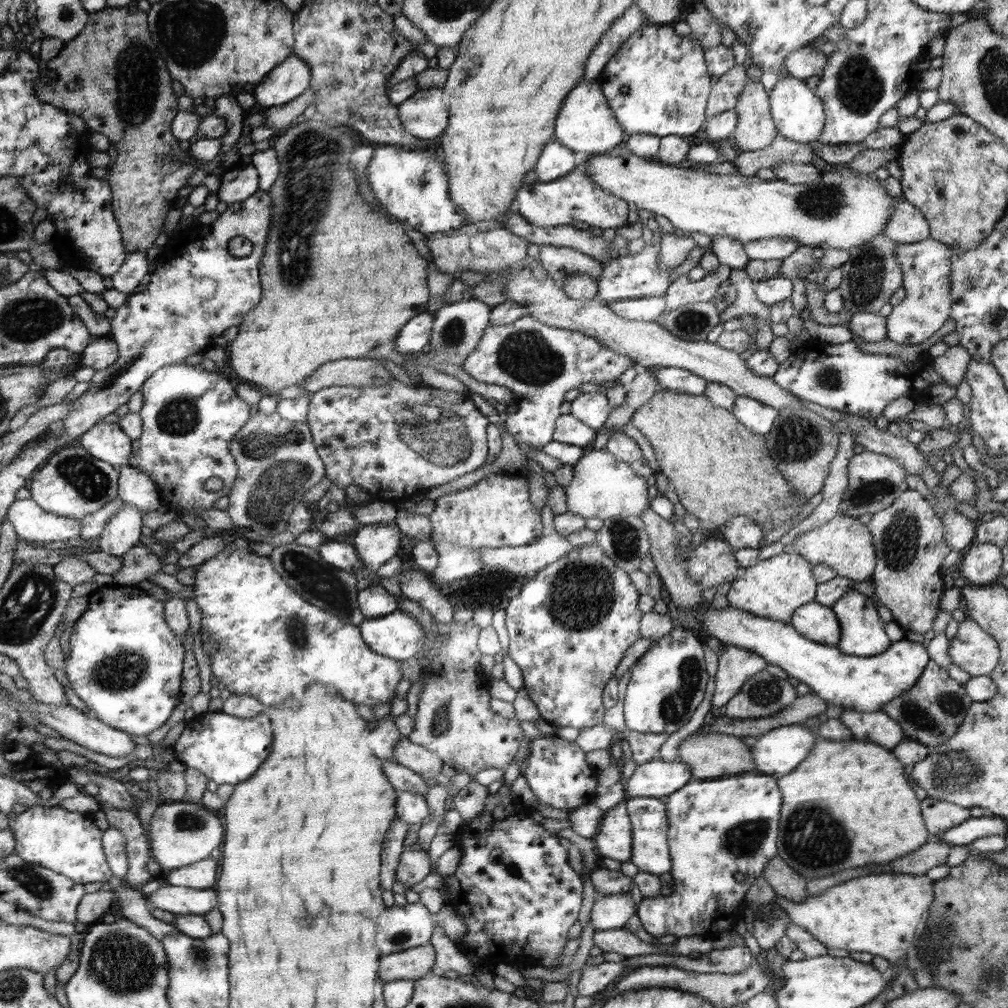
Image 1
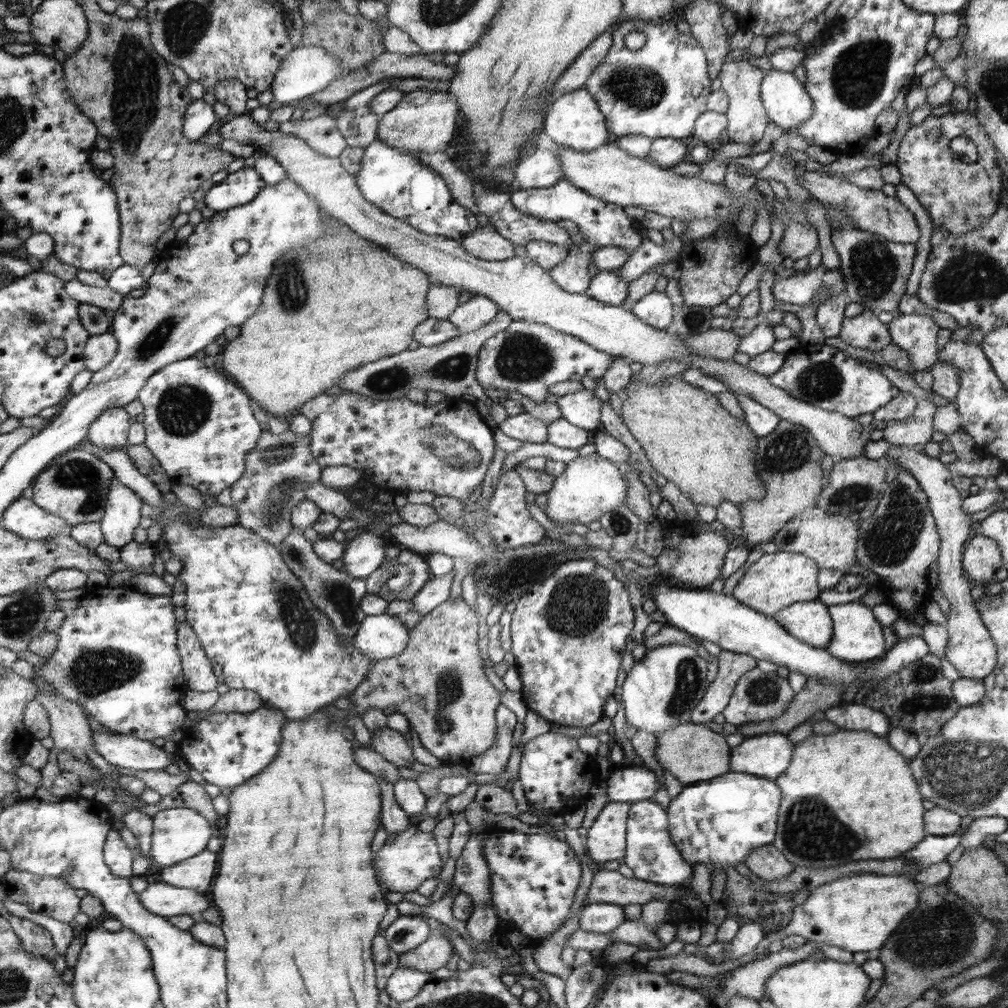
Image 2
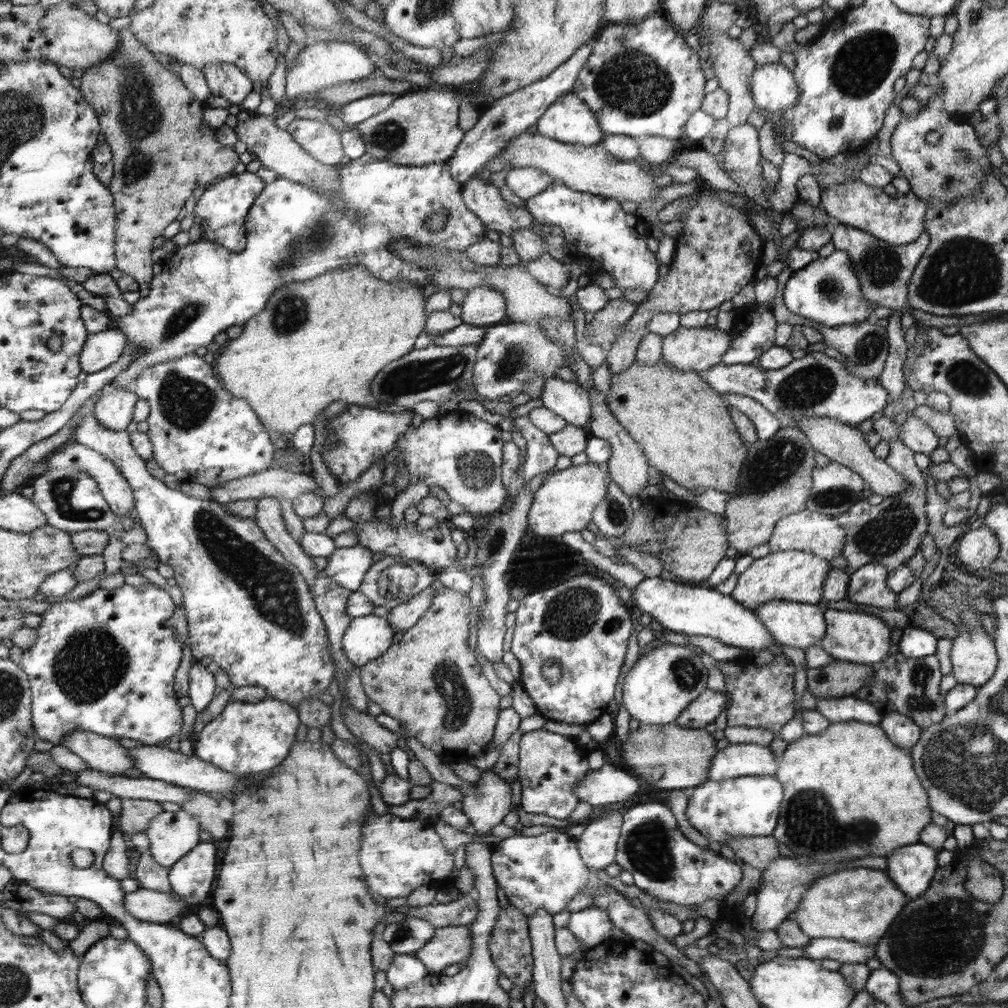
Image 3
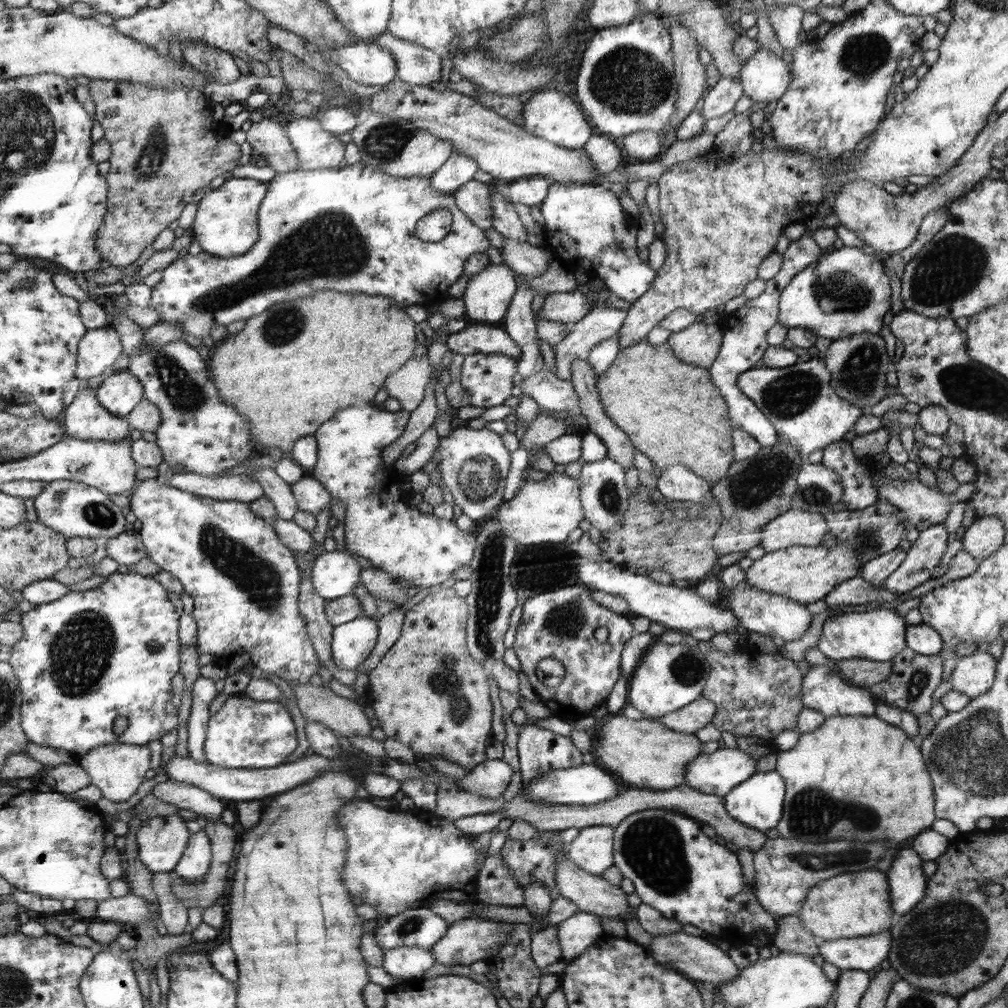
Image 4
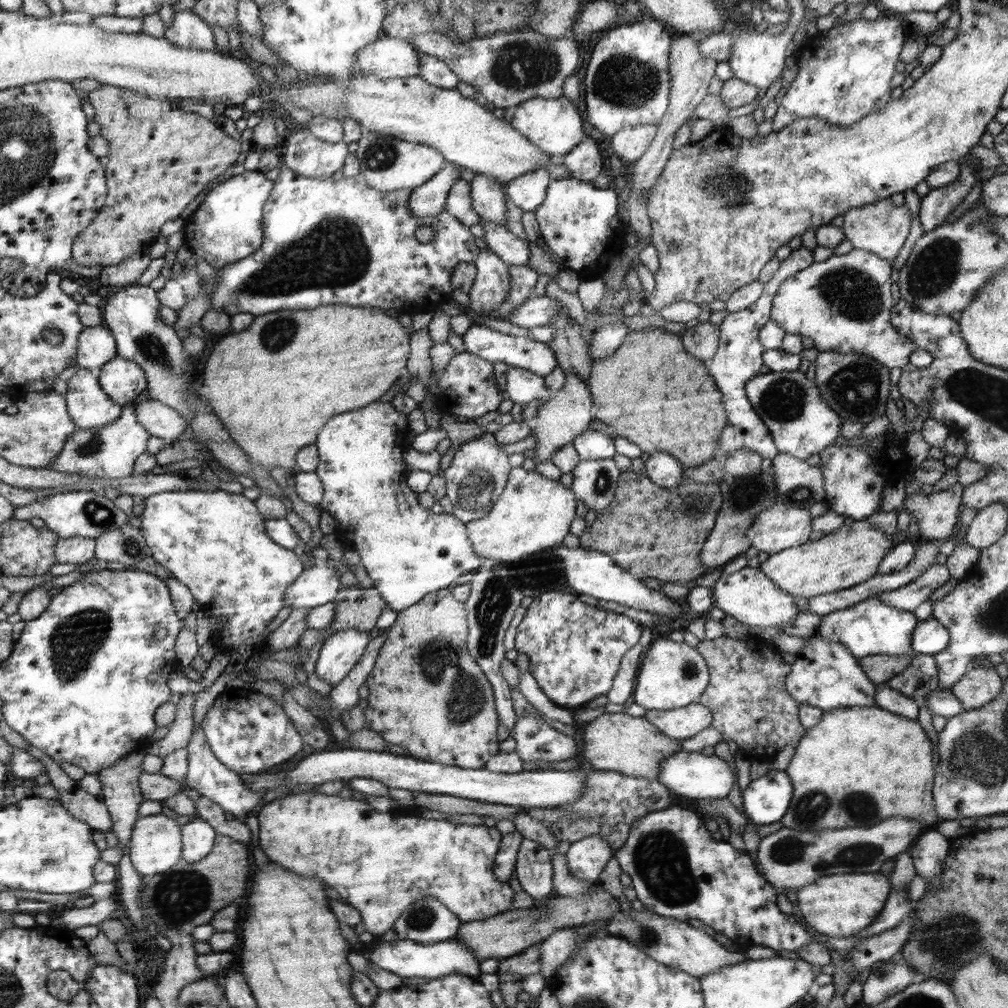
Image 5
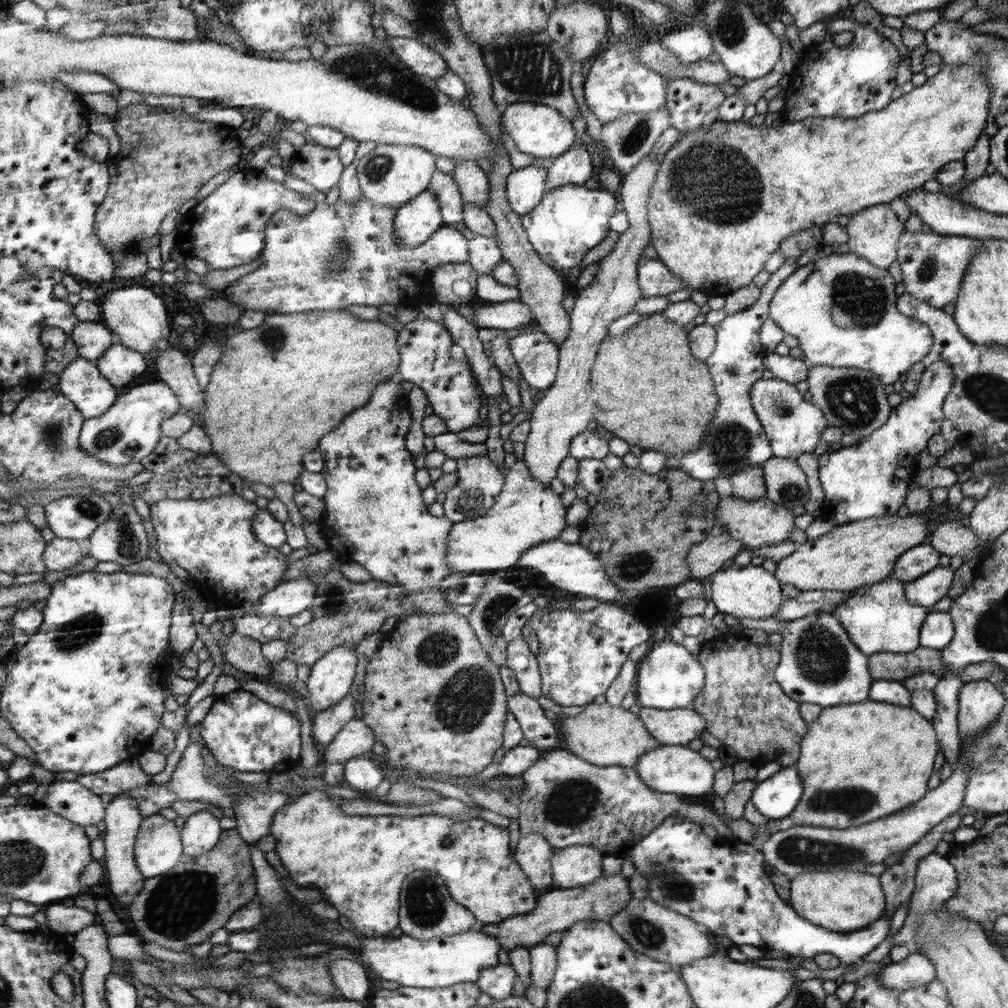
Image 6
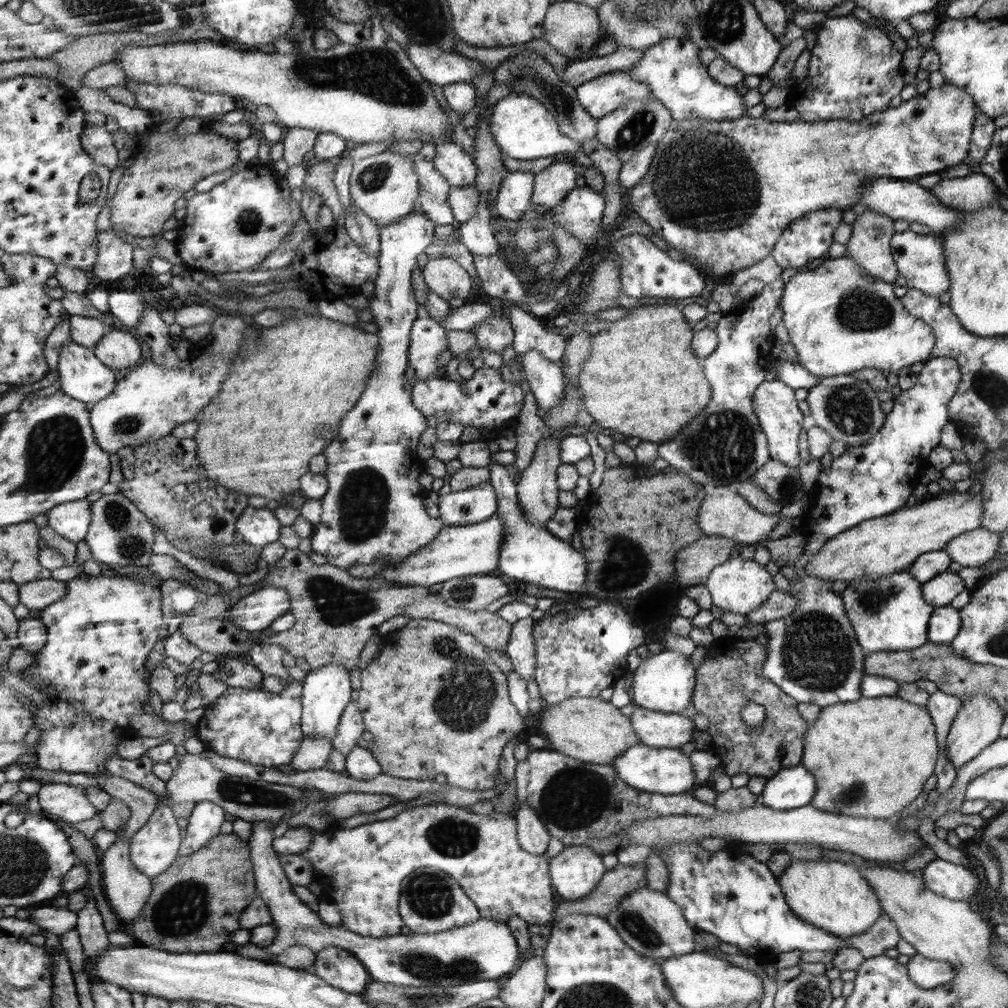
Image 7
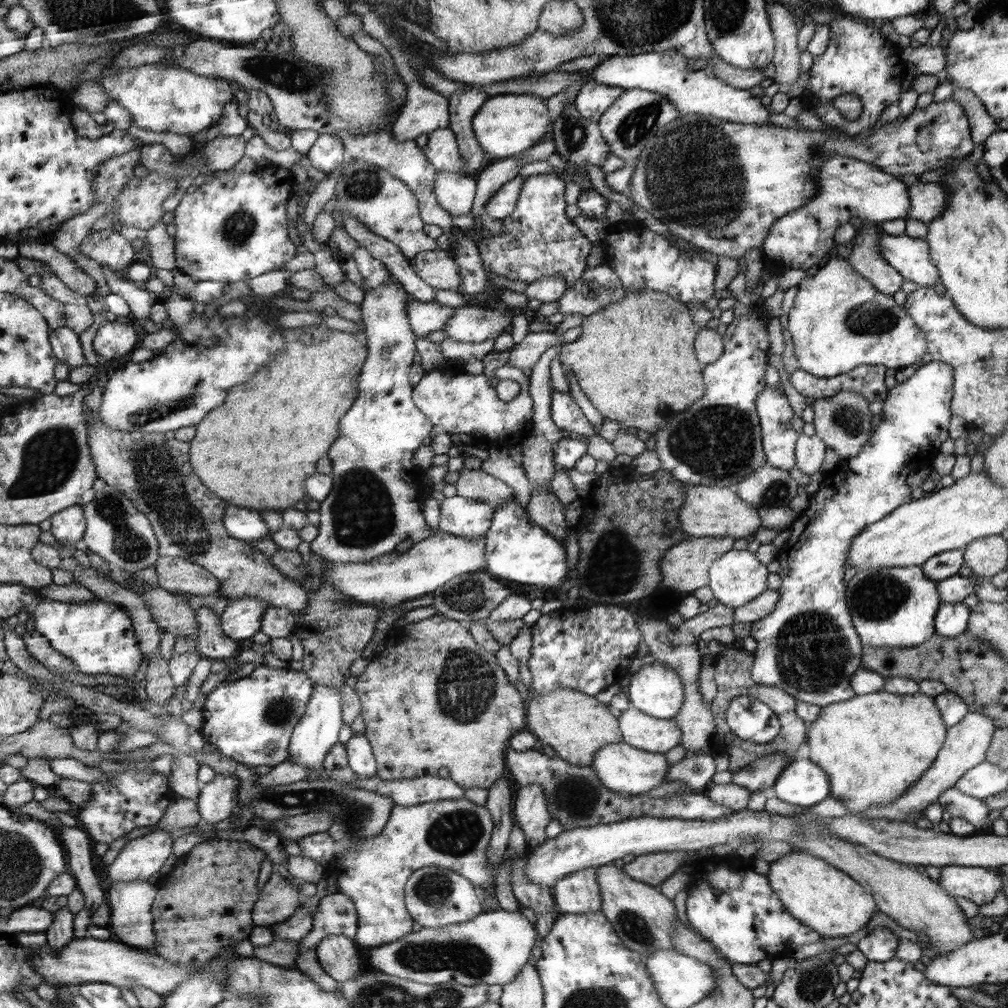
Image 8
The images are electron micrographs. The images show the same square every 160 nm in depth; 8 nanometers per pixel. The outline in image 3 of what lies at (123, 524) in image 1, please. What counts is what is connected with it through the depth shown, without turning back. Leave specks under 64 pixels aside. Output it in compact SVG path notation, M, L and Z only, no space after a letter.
M70 442L64 445L61 449L55 450L41 466L37 466L37 471L34 472L31 478L36 478L44 473L48 473L54 469L65 469L74 465L80 471L86 471L92 478L95 478L101 493L105 497L105 501L112 507L113 513L116 514L117 520L120 516L127 516L136 505L136 499L133 495L133 487L125 479L125 475L117 469L114 462L110 462L108 458L104 458L98 451L92 450L82 443Z

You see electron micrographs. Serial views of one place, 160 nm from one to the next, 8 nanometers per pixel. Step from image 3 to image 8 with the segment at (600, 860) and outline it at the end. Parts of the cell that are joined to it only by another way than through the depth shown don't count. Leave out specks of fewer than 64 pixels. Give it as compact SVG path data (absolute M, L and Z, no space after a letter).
M592 867L565 874L553 886L553 897L559 913L584 914L602 909L604 896L597 881L597 870L598 867Z

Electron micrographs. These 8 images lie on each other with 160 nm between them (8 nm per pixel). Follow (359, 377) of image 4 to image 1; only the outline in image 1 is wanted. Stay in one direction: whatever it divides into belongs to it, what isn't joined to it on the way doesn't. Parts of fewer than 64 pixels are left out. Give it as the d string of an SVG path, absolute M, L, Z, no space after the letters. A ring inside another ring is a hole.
M316 111L312 118L308 118L301 124L292 124L281 133L272 138L272 147L276 151L276 158L280 167L278 178L269 189L270 196L273 196L273 220L274 230L269 230L270 240L267 238L266 250L261 258L260 277L263 296L261 302L254 308L250 309L249 314L239 326L239 334L233 340L227 342L228 360L230 368L238 374L242 382L258 388L264 394L278 394L282 388L287 386L301 386L301 384L316 370L327 362L340 361L341 358L390 358L397 365L401 365L405 355L397 350L397 335L414 317L426 312L429 304L429 288L427 285L427 262L420 255L416 246L412 243L408 234L404 231L403 226L396 222L390 222L384 214L374 212L373 206L362 198L356 186L354 172L350 170L350 157L352 152L358 146L354 140L354 134L348 126L340 124L334 120L327 119L321 113ZM318 230L318 240L310 240L310 236ZM288 238L298 238L298 240L288 240ZM270 246L270 250L268 250ZM266 290L266 292L264 292Z

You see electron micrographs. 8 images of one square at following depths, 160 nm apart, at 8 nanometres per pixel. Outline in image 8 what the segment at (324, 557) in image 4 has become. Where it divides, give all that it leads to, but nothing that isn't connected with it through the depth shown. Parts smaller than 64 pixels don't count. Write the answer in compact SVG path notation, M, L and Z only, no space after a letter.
M242 598L231 600L220 616L221 627L227 637L238 642L252 639L252 636L261 631L268 604L258 598Z

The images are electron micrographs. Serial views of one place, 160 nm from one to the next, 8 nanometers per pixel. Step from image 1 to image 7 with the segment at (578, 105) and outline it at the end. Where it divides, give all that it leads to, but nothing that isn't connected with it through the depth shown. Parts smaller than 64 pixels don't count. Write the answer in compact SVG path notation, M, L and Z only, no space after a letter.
M511 94L498 100L490 112L490 130L502 152L518 160L534 160L544 156L564 157L564 152L571 152L571 158L581 161L581 146L572 138L566 138L560 130L556 116L552 114L544 103L526 94Z

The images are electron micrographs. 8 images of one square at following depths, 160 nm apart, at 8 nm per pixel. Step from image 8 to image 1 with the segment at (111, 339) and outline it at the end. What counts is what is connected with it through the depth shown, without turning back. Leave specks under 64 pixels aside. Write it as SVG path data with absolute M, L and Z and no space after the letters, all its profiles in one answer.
M98 422L81 436L80 444L90 454L116 468L128 465L132 454L132 439L118 423Z

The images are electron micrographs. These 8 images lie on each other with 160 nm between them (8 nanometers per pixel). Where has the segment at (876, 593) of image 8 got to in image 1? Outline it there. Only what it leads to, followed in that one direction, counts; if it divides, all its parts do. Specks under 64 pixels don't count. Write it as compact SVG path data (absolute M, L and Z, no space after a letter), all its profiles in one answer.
M850 588L850 592L846 592L843 598L840 598L831 608L841 628L841 637L837 647L844 654L859 657L876 656L886 652L892 646L893 642L884 631L885 623L878 616L872 598L860 594L855 588Z

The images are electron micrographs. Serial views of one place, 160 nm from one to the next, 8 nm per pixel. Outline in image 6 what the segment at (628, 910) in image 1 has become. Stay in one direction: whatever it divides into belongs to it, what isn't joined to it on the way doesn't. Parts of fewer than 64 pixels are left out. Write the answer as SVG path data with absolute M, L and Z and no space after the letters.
M541 943L529 949L531 958L531 986L547 989L553 982L557 970L557 947Z

